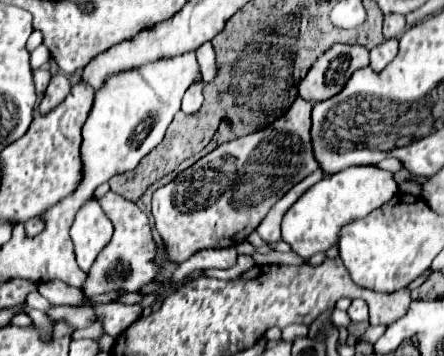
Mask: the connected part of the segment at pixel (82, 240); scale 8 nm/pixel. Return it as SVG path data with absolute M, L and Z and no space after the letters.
M91 199L77 211L69 235L73 241L77 265L83 271L89 271L99 251L109 243L113 235L113 225L107 219L107 215L101 211L99 203Z

